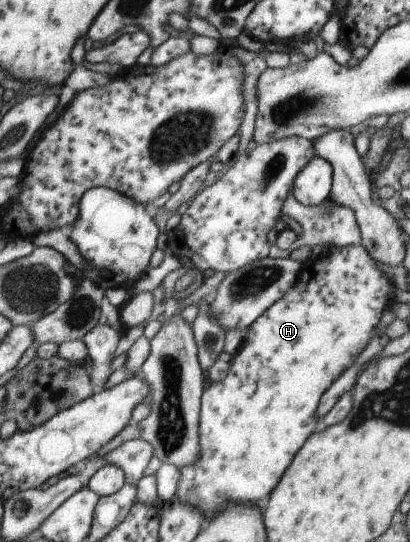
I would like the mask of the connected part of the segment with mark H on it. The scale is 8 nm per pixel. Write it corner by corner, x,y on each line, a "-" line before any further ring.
347,245
344,247
333,247
331,250
323,251
312,259
307,259
299,269
298,278
277,302
274,302
258,319
255,319
247,329
246,338
233,356
232,363
227,376
218,383
211,383
209,388
203,391
200,400
199,438
200,438
200,459
192,467
180,469
180,480
178,482
176,496
188,505
197,507
208,521
218,513
219,509
227,501
236,503
247,503
258,507
259,500
265,498
277,486
279,479
283,476
284,470
289,466
291,459
298,453
300,446
307,440
307,437
322,427
321,419
316,418
316,410
320,398
337,378
347,370
363,349
375,337
375,328
383,318
383,312
394,303
392,294
393,286
390,279
385,275
376,261
364,248
363,245

